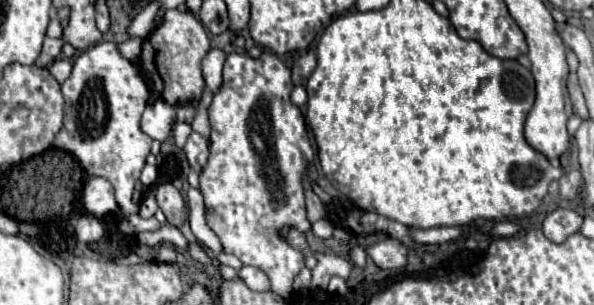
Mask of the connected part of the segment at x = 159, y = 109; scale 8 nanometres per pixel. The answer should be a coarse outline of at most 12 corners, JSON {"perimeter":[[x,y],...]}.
{"perimeter":[[164,100],[148,104],[140,128],[164,142],[172,130],[176,108]]}

